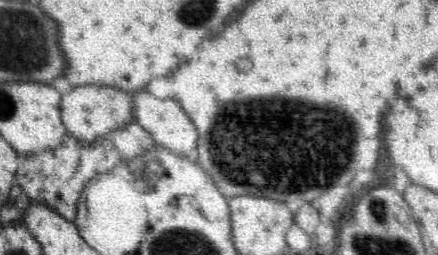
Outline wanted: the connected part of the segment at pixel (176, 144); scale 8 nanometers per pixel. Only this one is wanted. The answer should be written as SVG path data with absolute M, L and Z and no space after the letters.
M138 90L132 103L133 121L151 134L157 146L175 152L197 148L197 129L175 100L159 100L147 90Z

